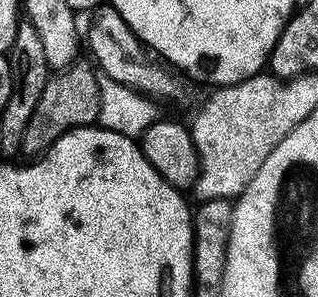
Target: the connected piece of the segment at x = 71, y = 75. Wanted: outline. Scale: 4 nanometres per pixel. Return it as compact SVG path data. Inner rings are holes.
M76 60L69 66L56 69L48 77L44 92L41 94L29 124L25 124L22 153L27 156L38 156L44 153L65 132L82 126L93 126L99 121L101 112L101 95L98 92L96 67L90 61Z

